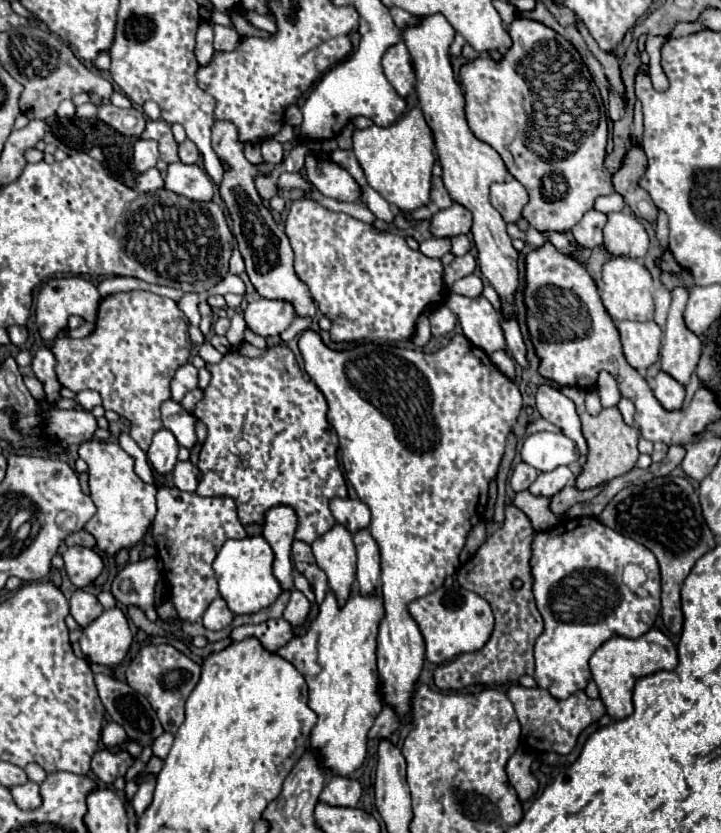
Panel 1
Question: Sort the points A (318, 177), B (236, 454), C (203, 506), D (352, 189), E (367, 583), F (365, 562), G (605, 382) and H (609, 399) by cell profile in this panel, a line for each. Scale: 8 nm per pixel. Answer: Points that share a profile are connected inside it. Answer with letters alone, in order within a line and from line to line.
A D
B
C
E F
G H

